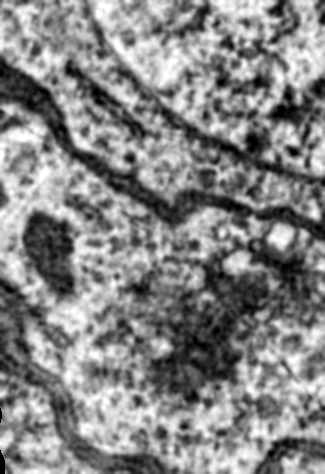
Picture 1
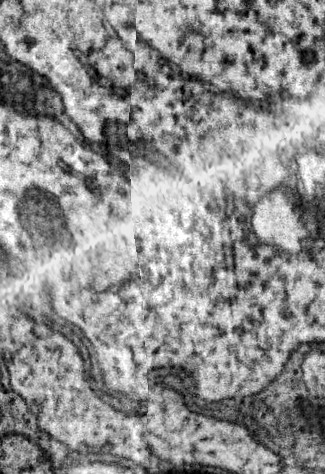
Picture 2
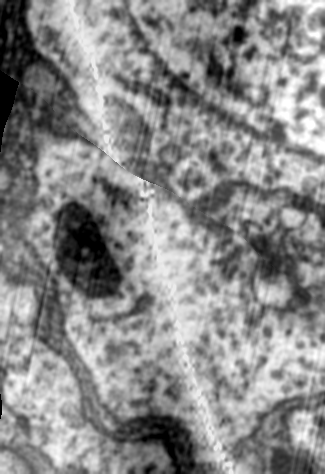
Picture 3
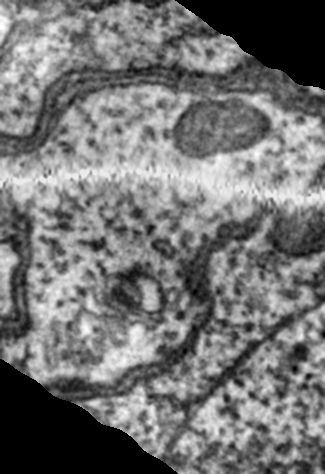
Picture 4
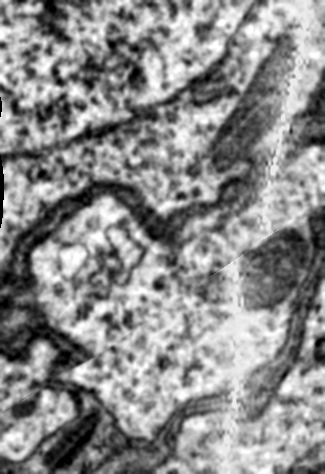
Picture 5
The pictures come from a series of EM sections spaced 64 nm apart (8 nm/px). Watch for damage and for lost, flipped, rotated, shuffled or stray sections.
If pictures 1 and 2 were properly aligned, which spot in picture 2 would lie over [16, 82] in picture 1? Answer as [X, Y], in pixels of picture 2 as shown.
[24, 72]

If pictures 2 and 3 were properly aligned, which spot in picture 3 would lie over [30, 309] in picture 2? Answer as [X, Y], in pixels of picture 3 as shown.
[29, 330]

